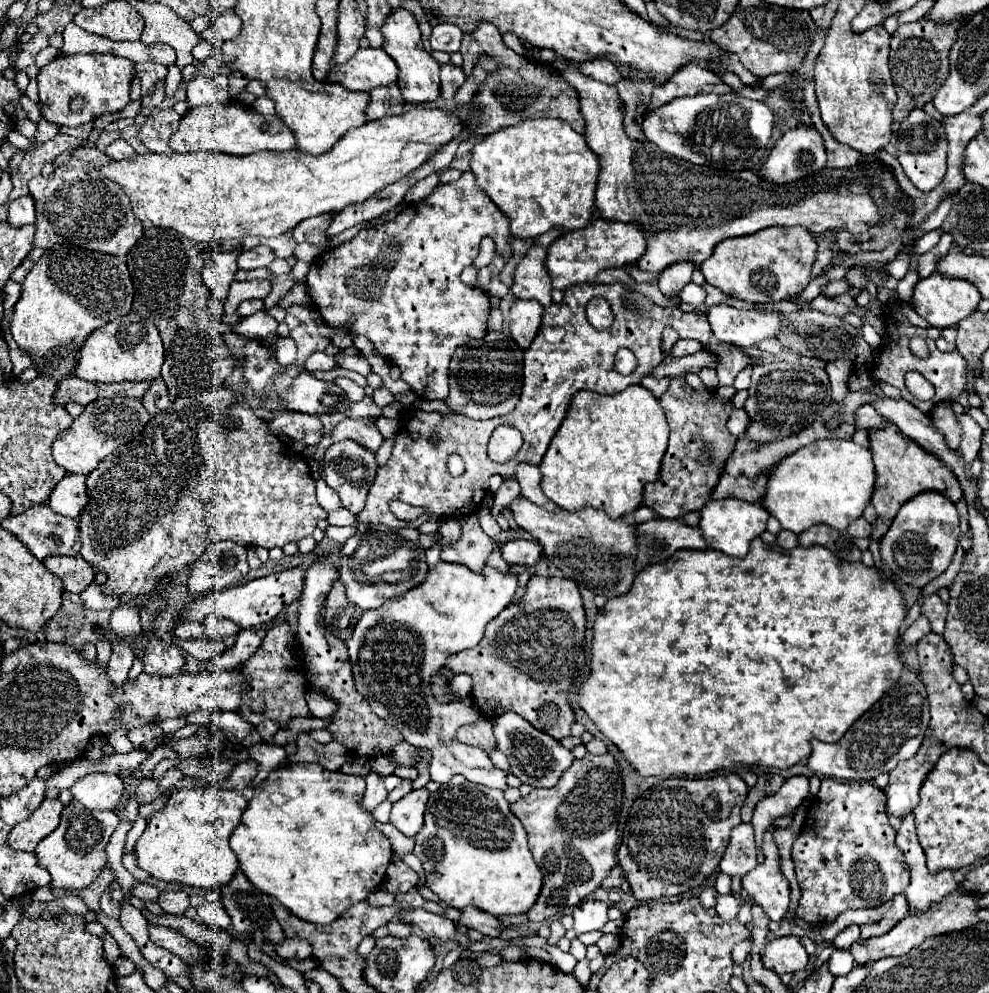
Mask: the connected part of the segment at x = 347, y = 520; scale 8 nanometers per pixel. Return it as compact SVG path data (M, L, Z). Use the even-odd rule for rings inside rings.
M341 508L341 510L329 512L327 522L335 524L335 526L353 526L357 522L357 516L353 516L351 512L347 512L347 508Z

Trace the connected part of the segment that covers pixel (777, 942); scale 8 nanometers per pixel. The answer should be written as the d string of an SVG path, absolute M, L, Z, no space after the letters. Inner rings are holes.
M783 936L769 942L763 950L763 966L777 974L803 970L809 962L807 950L801 946L797 936Z

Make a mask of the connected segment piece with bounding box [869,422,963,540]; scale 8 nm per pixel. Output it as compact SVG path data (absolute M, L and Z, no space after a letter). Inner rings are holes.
M887 422L885 428L869 430L869 450L873 454L873 464L875 464L875 488L871 494L871 504L877 510L877 520L873 522L873 538L881 540L881 536L887 532L889 524L893 522L895 514L899 512L901 504L907 502L911 496L925 492L925 490L937 490L947 494L953 502L959 502L963 496L959 480L955 480L955 474L945 468L945 464L927 454L925 448L919 448L913 440L907 440L895 424Z

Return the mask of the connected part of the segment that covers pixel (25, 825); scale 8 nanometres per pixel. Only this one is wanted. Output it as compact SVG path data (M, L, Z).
M45 798L41 802L41 806L27 820L13 826L13 830L9 834L9 844L15 850L33 852L35 846L59 826L61 810L63 810L63 806L59 800Z

